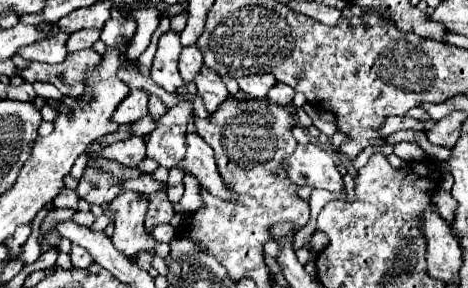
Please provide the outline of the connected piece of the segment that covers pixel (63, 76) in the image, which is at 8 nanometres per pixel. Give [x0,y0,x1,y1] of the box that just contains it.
[19,49,101,97]

